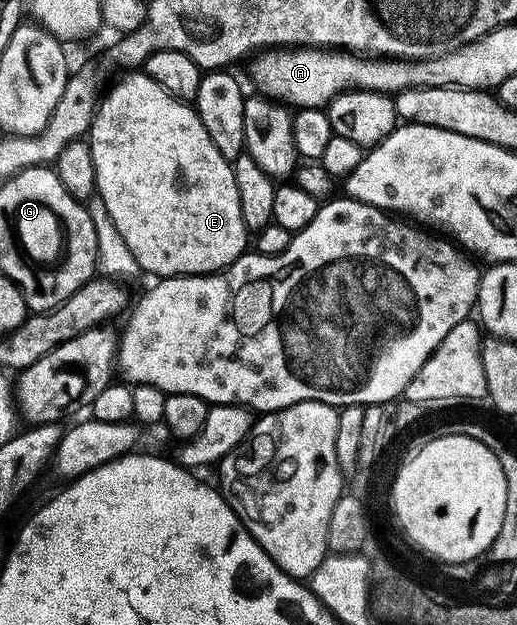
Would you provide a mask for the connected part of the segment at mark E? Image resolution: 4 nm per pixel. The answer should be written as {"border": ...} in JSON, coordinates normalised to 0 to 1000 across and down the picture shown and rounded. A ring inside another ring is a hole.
{"border":[[[277,114],[236,123],[242,125],[211,150],[201,150],[168,214],[193,326],[207,331],[215,357],[222,357],[263,429],[298,437],[298,445],[387,440],[437,430],[478,398],[478,368],[464,341],[462,304],[449,262],[437,258],[424,235],[416,235],[371,166],[329,152]]]}

